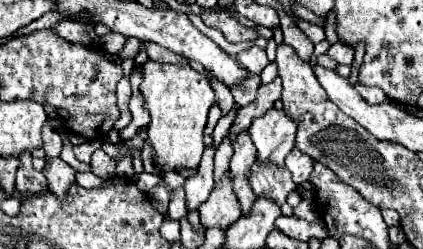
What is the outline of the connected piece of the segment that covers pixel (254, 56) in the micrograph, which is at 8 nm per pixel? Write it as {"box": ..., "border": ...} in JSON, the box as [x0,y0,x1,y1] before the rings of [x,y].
{"box":[236,44,268,74],"border":[[[252,44],[250,48],[236,54],[236,60],[240,60],[240,64],[244,64],[244,68],[248,68],[248,72],[252,72],[252,74],[260,74],[268,66],[266,52],[262,48],[258,48],[256,44]]]}

